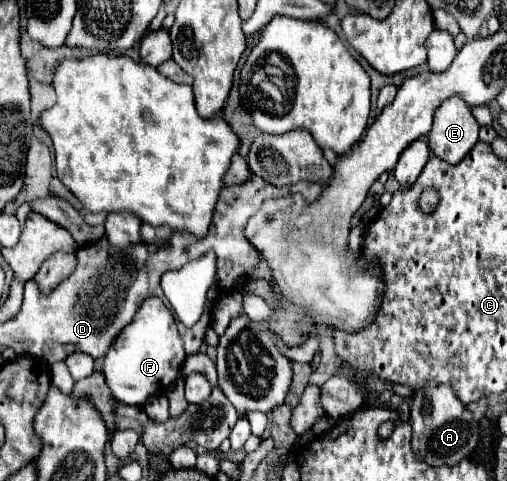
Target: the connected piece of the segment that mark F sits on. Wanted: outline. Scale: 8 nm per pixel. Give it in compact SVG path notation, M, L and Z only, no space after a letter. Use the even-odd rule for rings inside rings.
M148 298L148 302L144 302L144 306L138 310L138 320L132 320L110 346L102 372L118 402L144 406L150 396L162 392L180 376L184 358L186 352L172 312L160 298ZM140 322L144 322L144 332L140 330Z

